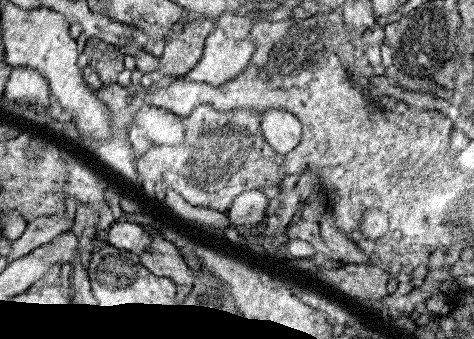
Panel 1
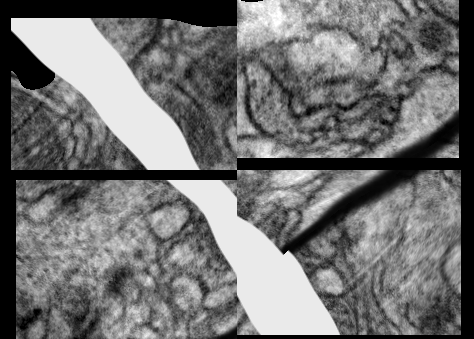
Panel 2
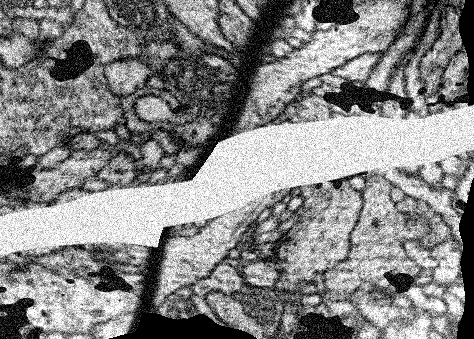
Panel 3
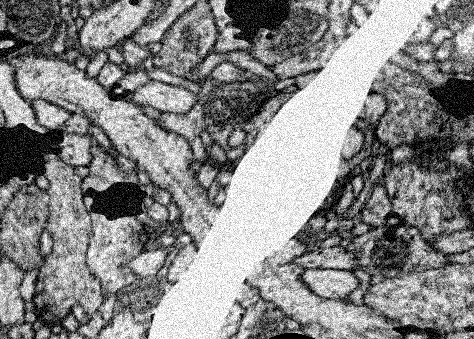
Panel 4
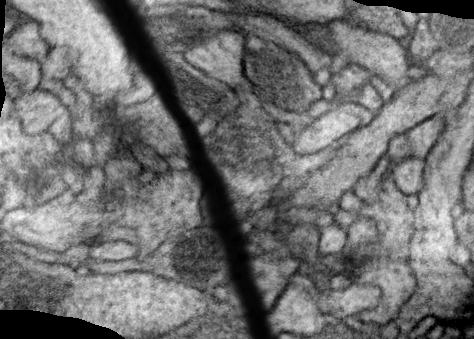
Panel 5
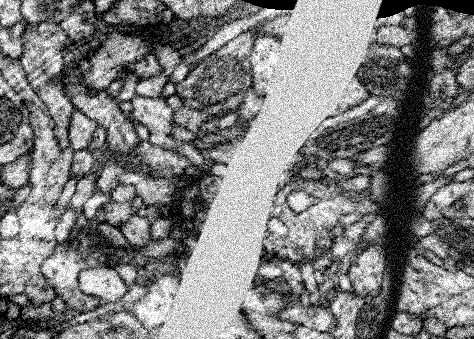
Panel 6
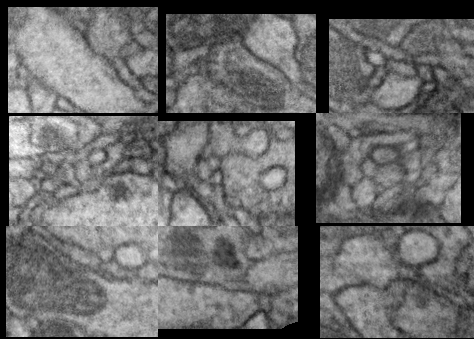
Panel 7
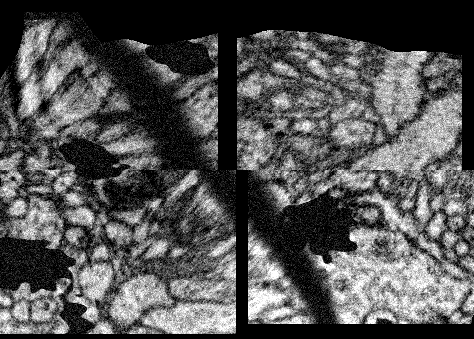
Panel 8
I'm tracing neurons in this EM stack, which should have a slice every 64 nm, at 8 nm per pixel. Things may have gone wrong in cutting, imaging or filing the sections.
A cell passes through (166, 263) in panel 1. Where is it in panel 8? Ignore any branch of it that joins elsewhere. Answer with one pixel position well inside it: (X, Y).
(129, 304)

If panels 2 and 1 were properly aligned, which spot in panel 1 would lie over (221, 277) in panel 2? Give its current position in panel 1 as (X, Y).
(211, 199)

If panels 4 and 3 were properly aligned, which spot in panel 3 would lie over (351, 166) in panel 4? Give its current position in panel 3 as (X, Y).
(162, 126)

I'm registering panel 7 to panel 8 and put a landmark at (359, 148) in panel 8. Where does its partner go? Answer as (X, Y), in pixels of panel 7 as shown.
(139, 81)

